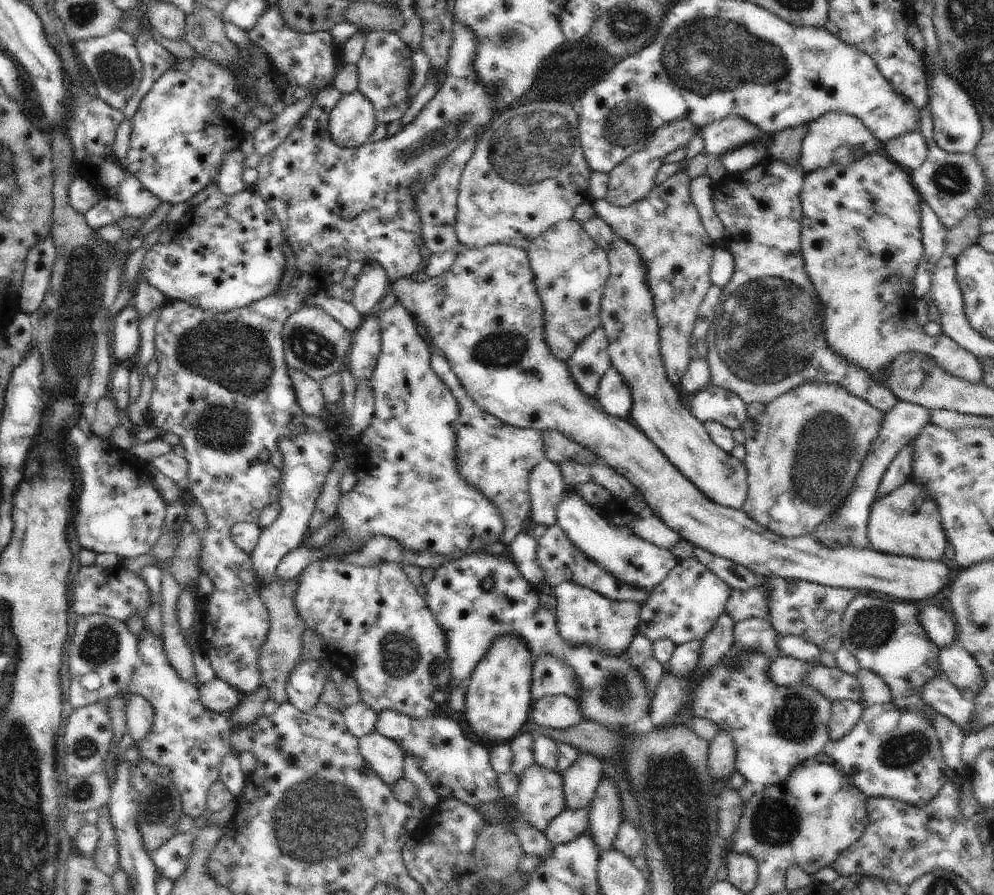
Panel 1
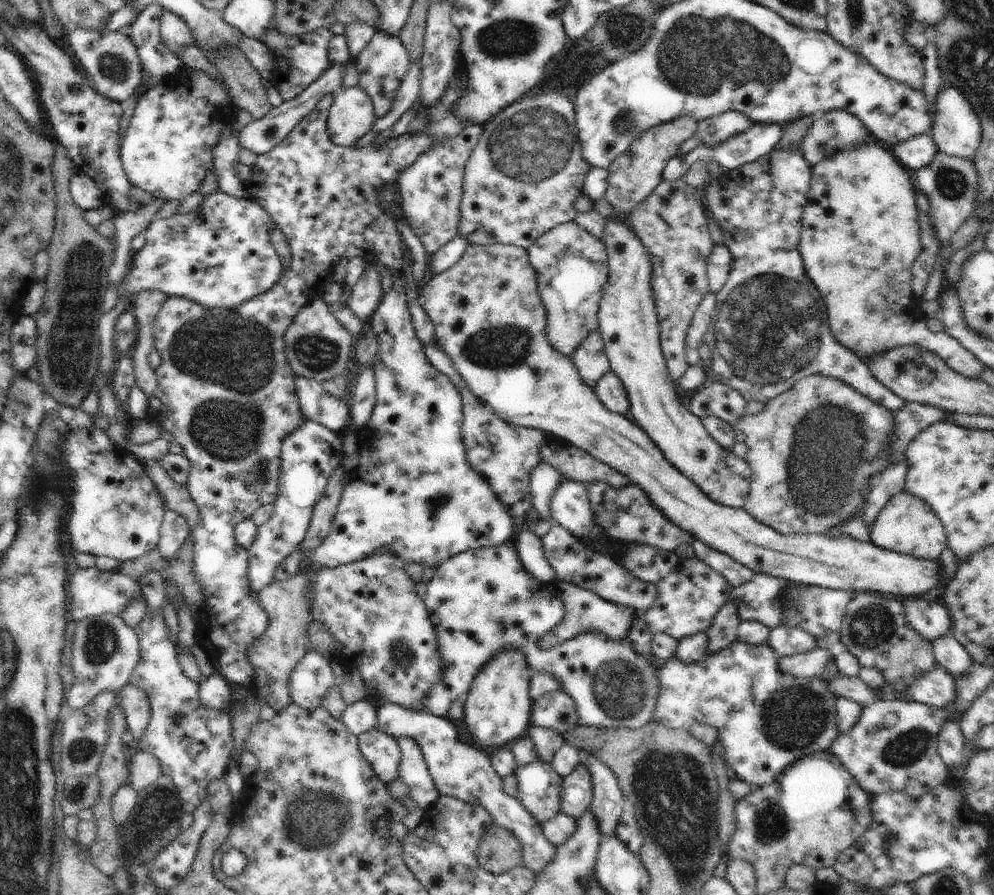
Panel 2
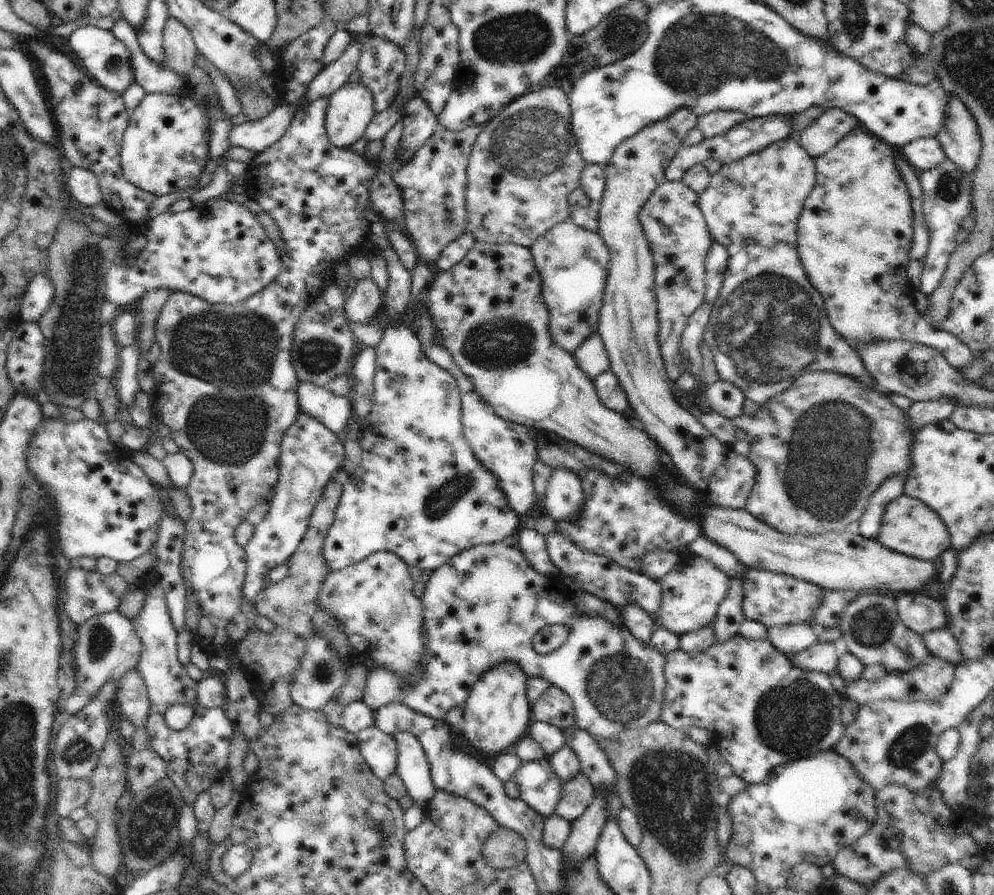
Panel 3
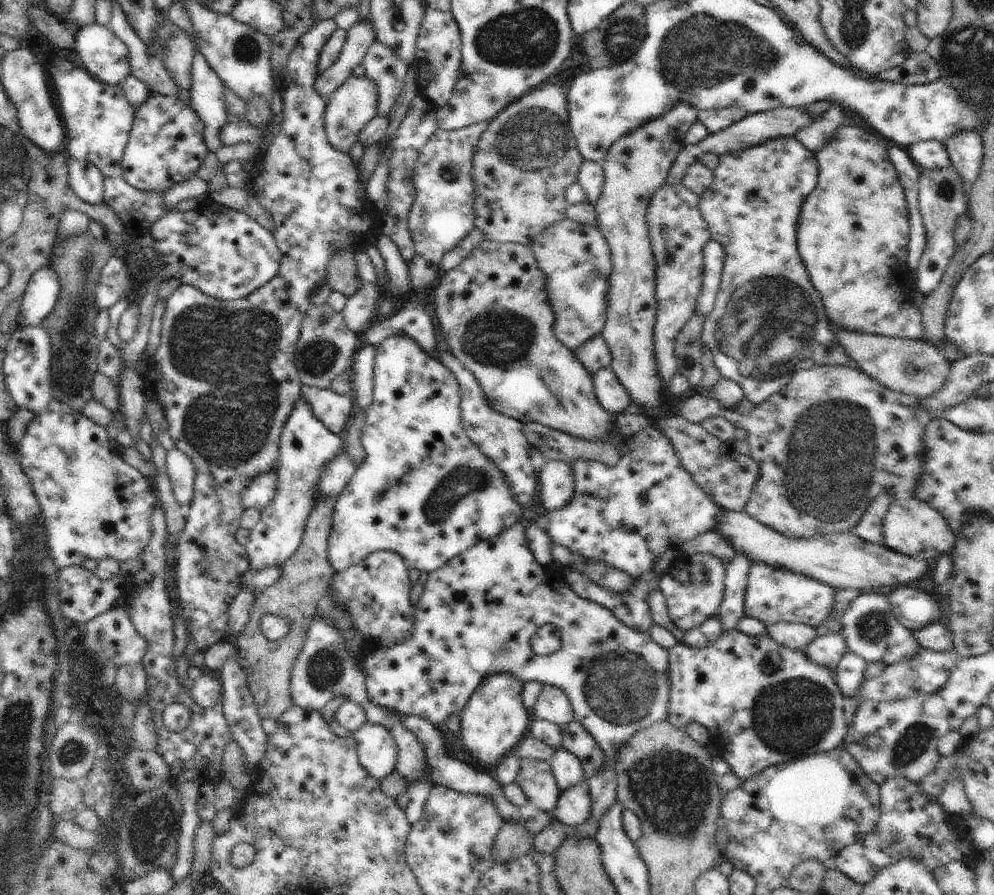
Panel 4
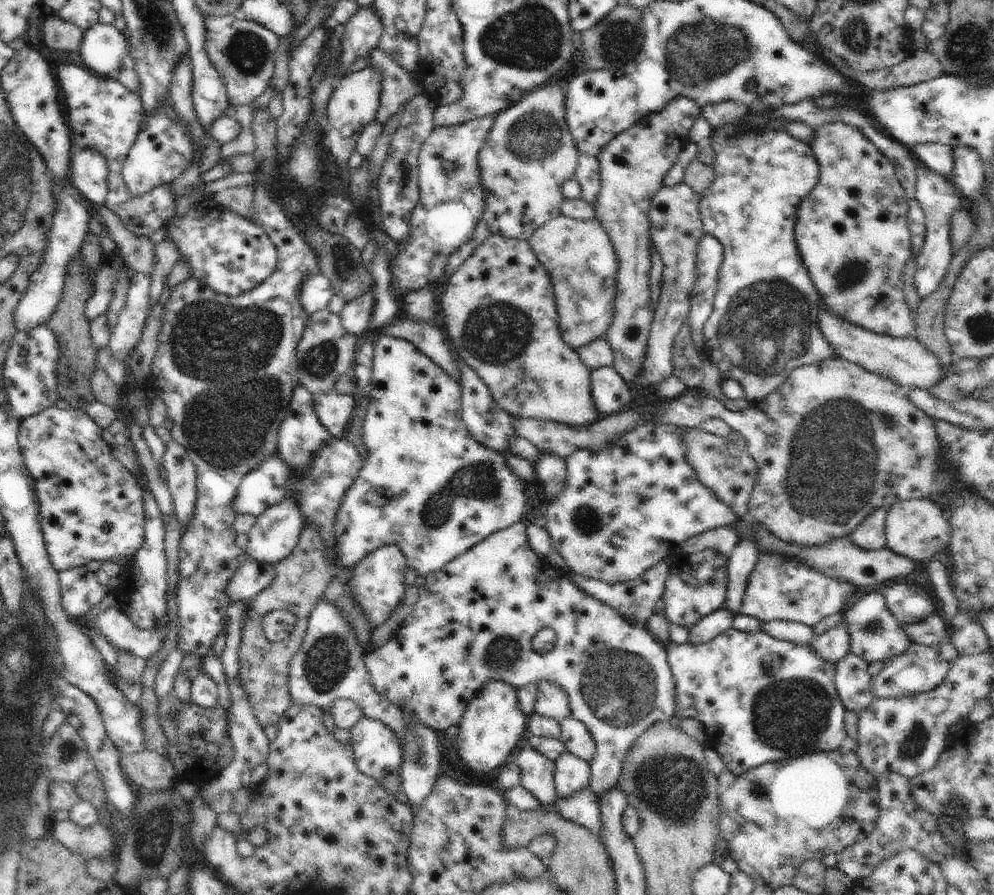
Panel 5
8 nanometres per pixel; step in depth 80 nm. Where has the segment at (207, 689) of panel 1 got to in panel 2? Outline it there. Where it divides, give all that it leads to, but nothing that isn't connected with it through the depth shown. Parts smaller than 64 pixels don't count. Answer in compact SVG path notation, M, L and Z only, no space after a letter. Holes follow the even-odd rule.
M221 674L212 675L199 683L199 699L206 708L228 711L233 696L233 686Z

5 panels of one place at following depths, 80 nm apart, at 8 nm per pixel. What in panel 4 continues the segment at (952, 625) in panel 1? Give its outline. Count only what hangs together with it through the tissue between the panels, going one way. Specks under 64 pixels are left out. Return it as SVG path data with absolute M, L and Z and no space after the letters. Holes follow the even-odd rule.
M916 587L894 588L889 595L896 618L913 631L940 620L940 606L932 596Z

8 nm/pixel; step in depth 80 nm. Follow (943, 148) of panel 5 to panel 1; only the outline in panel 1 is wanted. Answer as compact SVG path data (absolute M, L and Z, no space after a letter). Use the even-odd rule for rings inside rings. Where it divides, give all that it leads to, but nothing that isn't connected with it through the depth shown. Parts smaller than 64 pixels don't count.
M908 131L886 141L882 146L882 151L886 156L892 159L909 172L914 172L926 160L926 139L922 132Z

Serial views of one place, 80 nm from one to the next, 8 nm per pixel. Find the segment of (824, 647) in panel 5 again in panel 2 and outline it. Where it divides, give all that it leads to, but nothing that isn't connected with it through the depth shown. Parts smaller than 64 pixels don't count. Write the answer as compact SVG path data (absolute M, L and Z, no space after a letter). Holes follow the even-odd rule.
M816 647L804 654L779 657L777 667L783 675L811 679L825 674L827 672L826 664L832 659L830 650Z

